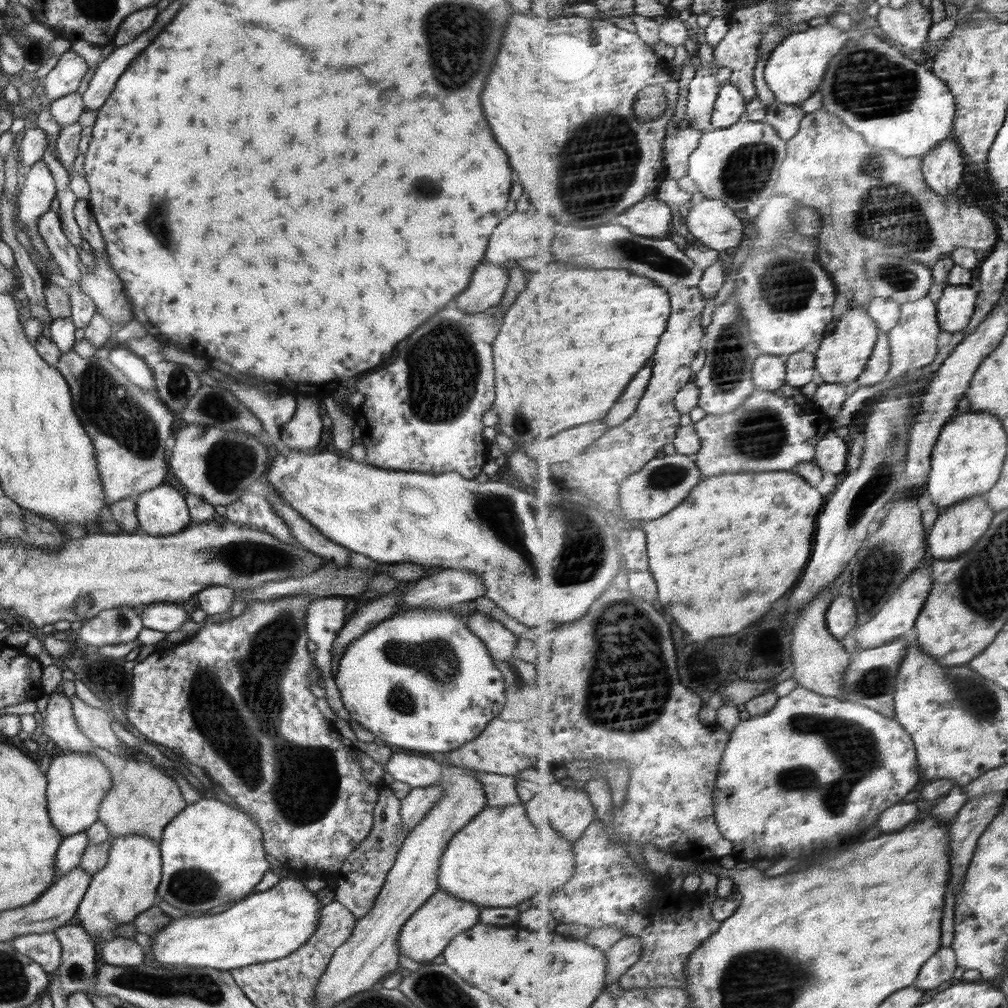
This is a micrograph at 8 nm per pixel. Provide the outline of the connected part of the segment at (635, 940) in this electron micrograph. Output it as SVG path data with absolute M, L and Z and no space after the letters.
M626 937L606 952L608 957L608 986L616 988L619 980L642 961L645 951L643 937Z

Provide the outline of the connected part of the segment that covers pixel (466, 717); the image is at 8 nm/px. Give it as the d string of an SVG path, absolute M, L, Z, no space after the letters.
M411 608L381 620L348 645L340 656L334 682L350 719L372 732L379 742L410 748L416 753L448 752L474 740L490 720L499 716L506 702L502 673L495 667L483 640L450 610Z

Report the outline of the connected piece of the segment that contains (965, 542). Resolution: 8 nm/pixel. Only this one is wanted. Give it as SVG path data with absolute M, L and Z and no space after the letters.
M975 496L963 503L955 504L946 510L942 510L940 518L936 521L932 532L929 534L929 548L935 558L952 560L962 556L964 552L972 550L978 540L988 532L990 524L996 518L996 510L984 496Z

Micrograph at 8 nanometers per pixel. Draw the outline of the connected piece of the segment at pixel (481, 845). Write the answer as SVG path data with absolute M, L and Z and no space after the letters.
M523 803L484 807L444 848L438 888L479 908L506 908L542 892L556 892L576 874L574 844L556 828L534 828Z

